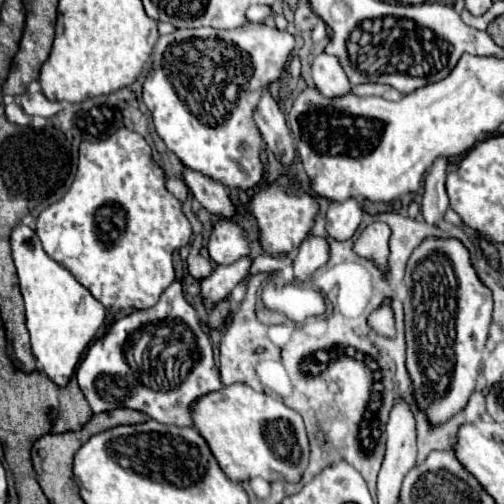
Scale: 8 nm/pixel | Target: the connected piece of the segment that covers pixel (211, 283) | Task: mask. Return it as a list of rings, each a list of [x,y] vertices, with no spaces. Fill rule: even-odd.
[[[240,257],[232,265],[216,265],[212,269],[212,275],[202,279],[202,297],[206,307],[214,307],[220,299],[224,299],[250,271],[252,259],[250,257]]]

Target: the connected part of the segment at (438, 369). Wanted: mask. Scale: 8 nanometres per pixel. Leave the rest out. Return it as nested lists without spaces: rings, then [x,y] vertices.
[[[426,237],[410,255],[408,259],[408,267],[406,267],[406,287],[408,287],[408,297],[404,299],[404,321],[406,321],[406,367],[410,373],[410,379],[414,383],[414,395],[418,405],[428,413],[428,419],[438,425],[444,423],[446,419],[450,419],[452,415],[456,415],[458,411],[462,411],[468,403],[468,397],[472,395],[474,387],[476,387],[476,379],[480,375],[480,367],[482,367],[482,351],[486,345],[486,337],[488,337],[488,329],[492,323],[492,291],[484,285],[484,281],[478,277],[472,261],[470,261],[470,251],[466,249],[466,245],[460,239],[454,237]]]

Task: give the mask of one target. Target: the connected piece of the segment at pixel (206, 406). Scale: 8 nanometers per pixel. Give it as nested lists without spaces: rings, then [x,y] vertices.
[[[234,383],[220,391],[206,393],[206,397],[198,397],[198,401],[190,405],[190,415],[194,427],[210,445],[220,469],[232,481],[262,477],[266,481],[286,479],[296,483],[308,465],[308,439],[302,417],[282,401],[256,393],[244,383]]]

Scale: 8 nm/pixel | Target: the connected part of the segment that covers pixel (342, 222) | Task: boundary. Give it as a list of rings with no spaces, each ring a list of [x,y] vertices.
[[[356,197],[346,201],[330,201],[326,213],[326,231],[330,237],[344,241],[352,239],[360,221],[362,221],[362,207]]]

